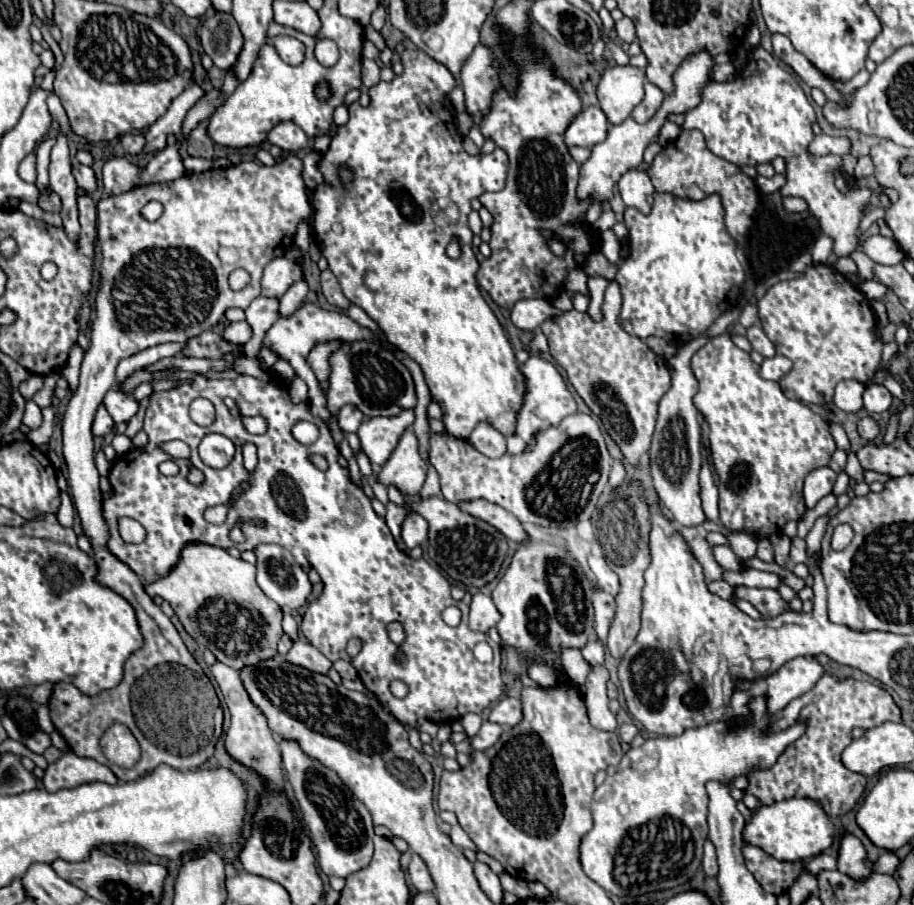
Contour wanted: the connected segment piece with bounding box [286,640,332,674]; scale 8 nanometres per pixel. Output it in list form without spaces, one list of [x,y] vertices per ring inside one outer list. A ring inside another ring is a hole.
[[[304,640],[294,642],[294,646],[286,654],[286,660],[296,666],[304,666],[312,672],[318,672],[318,674],[328,674],[328,670],[332,668],[332,662],[318,648],[314,648],[312,644]]]

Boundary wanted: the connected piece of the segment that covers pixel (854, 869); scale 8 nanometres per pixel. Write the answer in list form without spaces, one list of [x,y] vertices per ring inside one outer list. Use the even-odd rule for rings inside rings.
[[[846,834],[842,838],[838,852],[838,870],[854,880],[866,880],[872,874],[872,866],[866,862],[866,850],[862,842],[852,834]]]

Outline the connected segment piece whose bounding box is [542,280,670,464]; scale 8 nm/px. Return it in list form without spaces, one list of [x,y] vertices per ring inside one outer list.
[[[612,280],[604,292],[602,322],[594,322],[588,314],[570,310],[558,316],[556,322],[546,320],[542,324],[542,332],[548,336],[550,354],[566,370],[570,384],[590,406],[590,410],[600,416],[626,460],[638,464],[640,456],[650,448],[658,402],[670,388],[670,374],[666,366],[658,366],[658,356],[640,338],[622,330],[618,322],[620,306],[622,294],[616,280]]]

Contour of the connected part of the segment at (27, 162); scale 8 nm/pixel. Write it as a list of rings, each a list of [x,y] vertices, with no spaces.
[[[28,154],[20,164],[20,178],[34,184],[36,182],[36,154]]]

